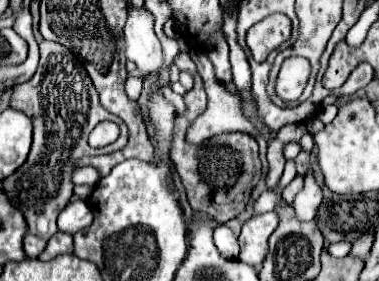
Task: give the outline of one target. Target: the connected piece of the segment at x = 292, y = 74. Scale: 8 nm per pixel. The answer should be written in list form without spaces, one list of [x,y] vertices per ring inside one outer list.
[[[289,57],[283,61],[281,75],[277,79],[277,95],[285,101],[295,101],[303,93],[309,77],[309,61],[303,57]]]

